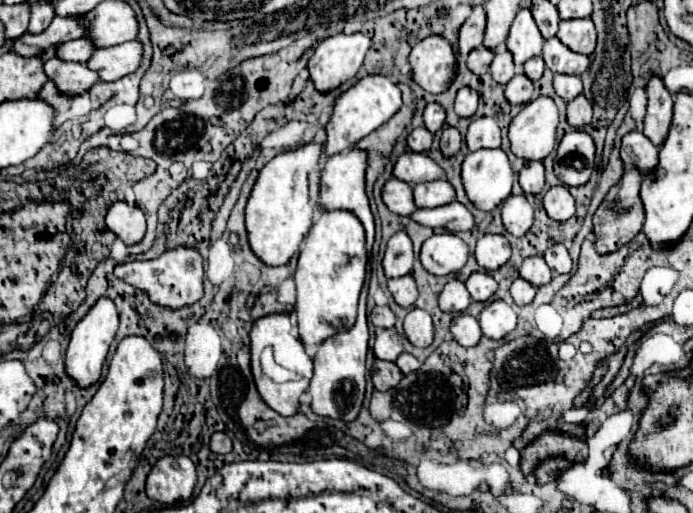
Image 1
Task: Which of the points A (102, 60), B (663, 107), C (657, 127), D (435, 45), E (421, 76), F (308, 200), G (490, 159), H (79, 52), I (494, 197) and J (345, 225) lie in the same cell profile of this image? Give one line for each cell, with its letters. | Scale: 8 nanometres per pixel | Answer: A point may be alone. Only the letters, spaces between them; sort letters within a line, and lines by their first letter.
A
B C
D E
F
G I
H
J

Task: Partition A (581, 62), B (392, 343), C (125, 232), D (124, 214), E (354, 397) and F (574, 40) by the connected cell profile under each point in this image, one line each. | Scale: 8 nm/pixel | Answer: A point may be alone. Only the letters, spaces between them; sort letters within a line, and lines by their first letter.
A
B
C D
E
F

